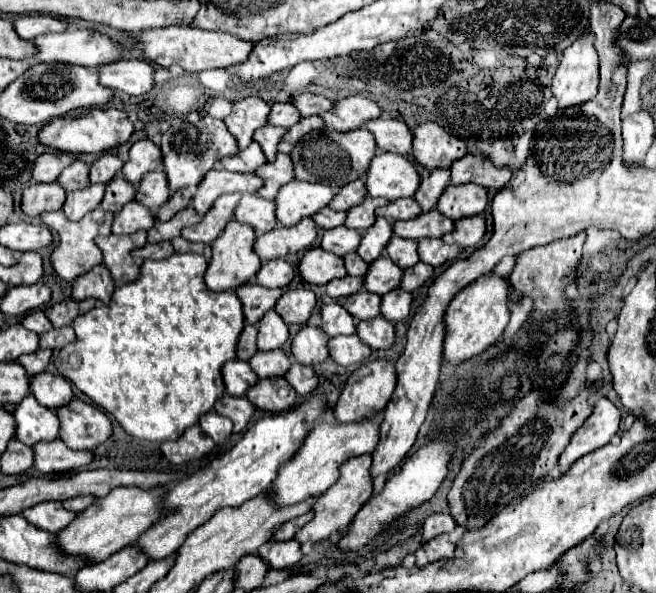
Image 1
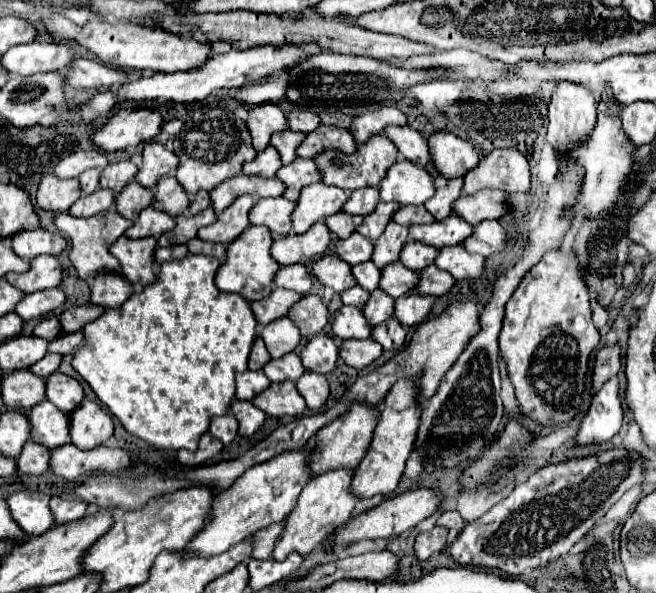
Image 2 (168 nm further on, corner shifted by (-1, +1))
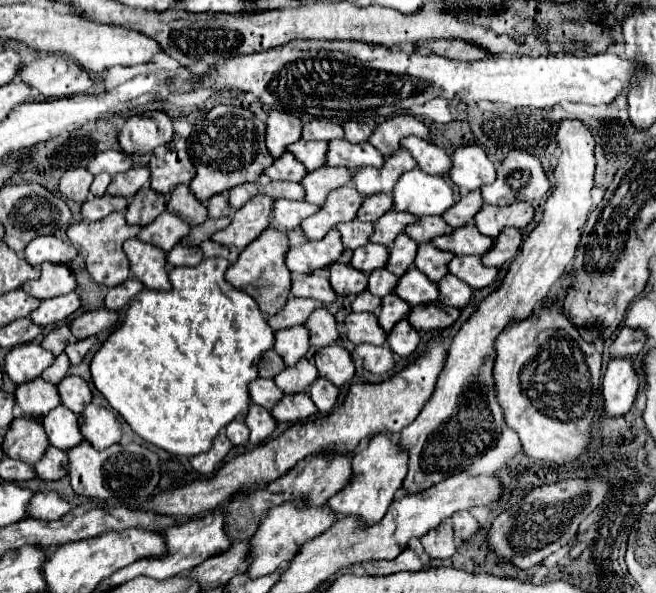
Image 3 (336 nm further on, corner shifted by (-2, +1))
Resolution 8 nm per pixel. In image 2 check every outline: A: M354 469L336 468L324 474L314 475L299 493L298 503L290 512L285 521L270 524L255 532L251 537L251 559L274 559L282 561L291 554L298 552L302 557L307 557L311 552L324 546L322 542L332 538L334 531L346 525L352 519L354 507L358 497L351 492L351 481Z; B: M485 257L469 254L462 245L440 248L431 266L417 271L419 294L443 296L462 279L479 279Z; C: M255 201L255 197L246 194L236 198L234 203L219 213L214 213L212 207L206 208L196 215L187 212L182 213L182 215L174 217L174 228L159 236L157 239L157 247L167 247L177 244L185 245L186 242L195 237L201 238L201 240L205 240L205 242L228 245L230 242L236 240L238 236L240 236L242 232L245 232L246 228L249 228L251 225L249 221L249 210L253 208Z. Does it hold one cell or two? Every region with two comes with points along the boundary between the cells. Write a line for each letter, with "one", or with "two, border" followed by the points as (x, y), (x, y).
A: two, border (285, 521), (270, 554), (271, 557)
B: two, border (433, 264), (447, 271), (456, 281)
C: two, border (217, 213), (211, 223), (202, 226), (197, 231), (197, 236)

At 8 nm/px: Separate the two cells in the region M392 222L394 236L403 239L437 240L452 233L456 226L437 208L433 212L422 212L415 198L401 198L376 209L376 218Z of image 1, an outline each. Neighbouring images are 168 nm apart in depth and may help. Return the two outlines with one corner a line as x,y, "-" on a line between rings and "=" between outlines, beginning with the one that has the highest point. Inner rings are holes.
401,198
376,209
376,218
385,218
392,223
395,223
395,221
413,220
414,217
421,216
421,214
421,206
415,201
415,198
=
437,208
433,212
422,212
421,216
413,220
395,221
392,225
394,236
414,241
437,240
448,236
456,228
453,219
449,219

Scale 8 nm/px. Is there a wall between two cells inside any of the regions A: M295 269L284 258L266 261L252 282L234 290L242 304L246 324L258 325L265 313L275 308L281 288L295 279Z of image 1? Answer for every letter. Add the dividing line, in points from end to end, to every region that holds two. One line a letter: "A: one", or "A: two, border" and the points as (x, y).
A: two, border (253, 281), (269, 288), (280, 288)

